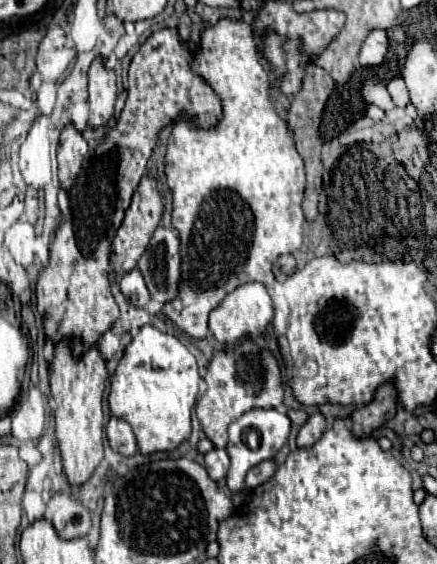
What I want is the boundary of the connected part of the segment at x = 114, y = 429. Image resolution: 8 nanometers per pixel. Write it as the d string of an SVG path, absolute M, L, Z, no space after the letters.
M111 416L109 424L107 424L107 438L109 438L111 448L123 456L133 456L137 452L137 442L133 436L133 430L121 418Z

